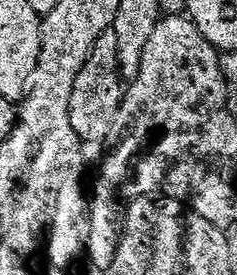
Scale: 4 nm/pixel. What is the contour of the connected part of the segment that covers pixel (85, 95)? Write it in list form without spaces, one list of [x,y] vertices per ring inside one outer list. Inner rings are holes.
[[[110,27],[95,39],[69,93],[69,125],[73,125],[73,133],[77,133],[80,144],[102,144],[109,137],[109,129],[113,129],[113,117],[117,117],[124,90],[125,83],[119,74],[116,34]]]

